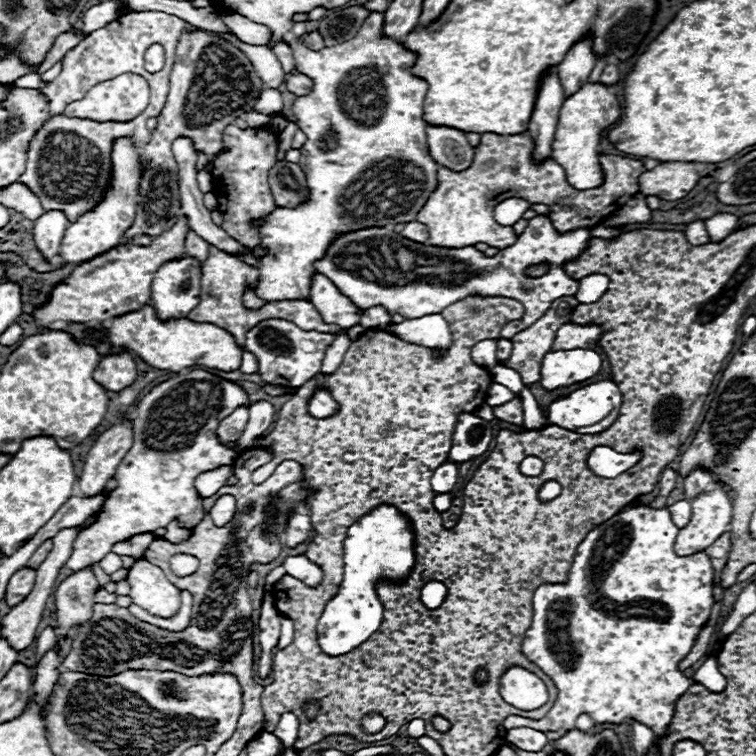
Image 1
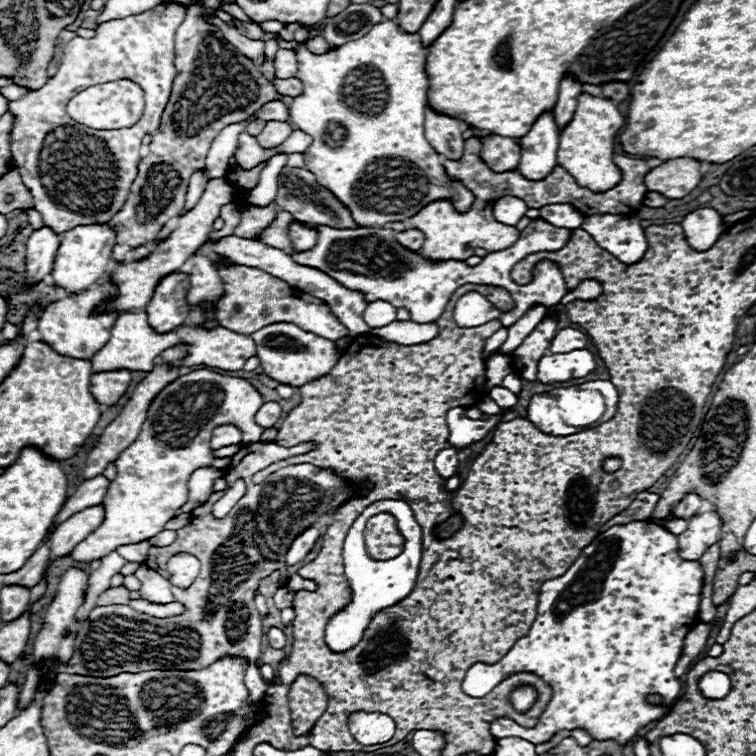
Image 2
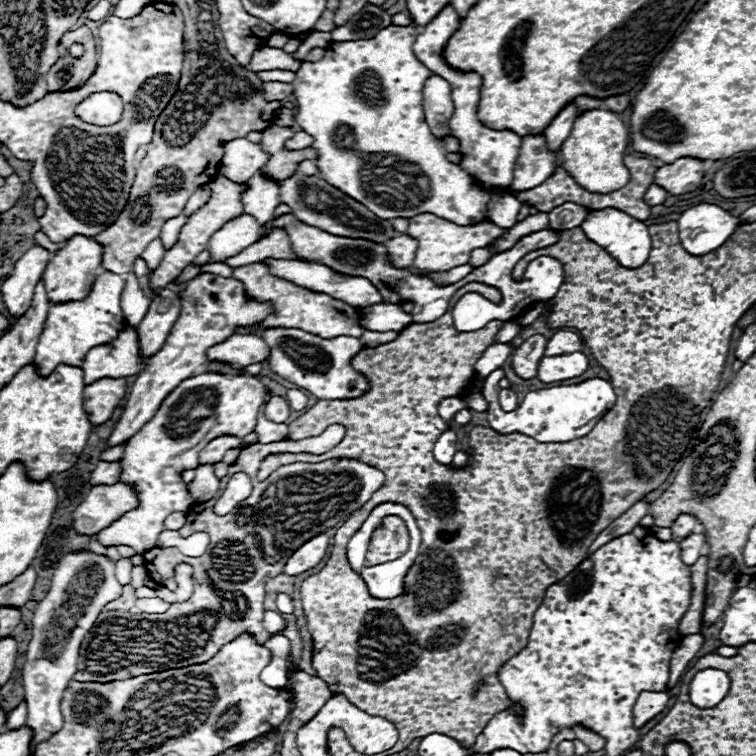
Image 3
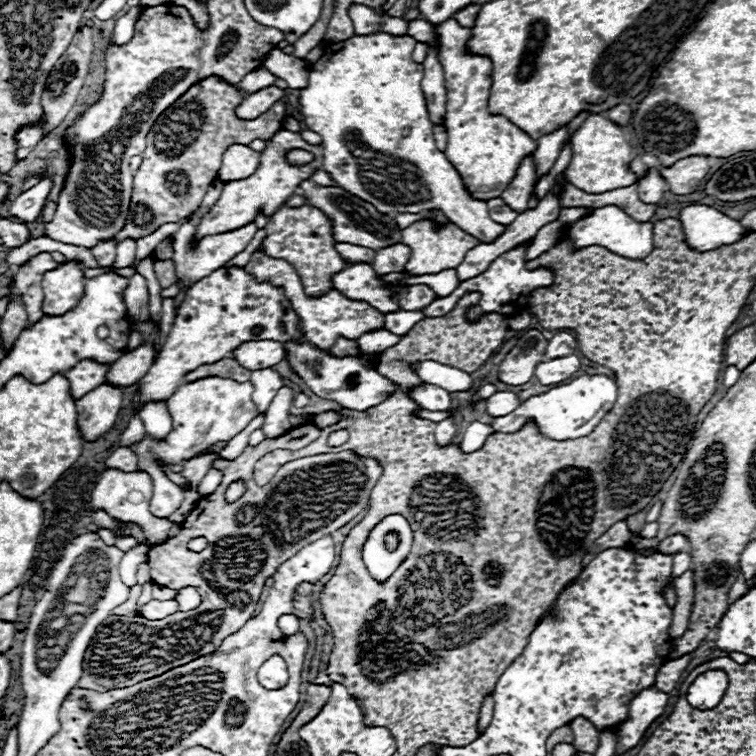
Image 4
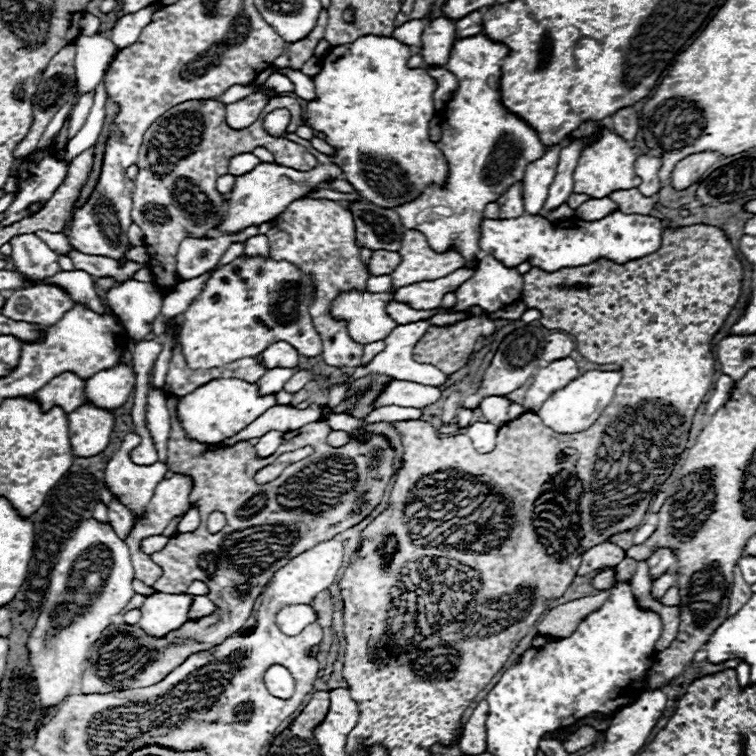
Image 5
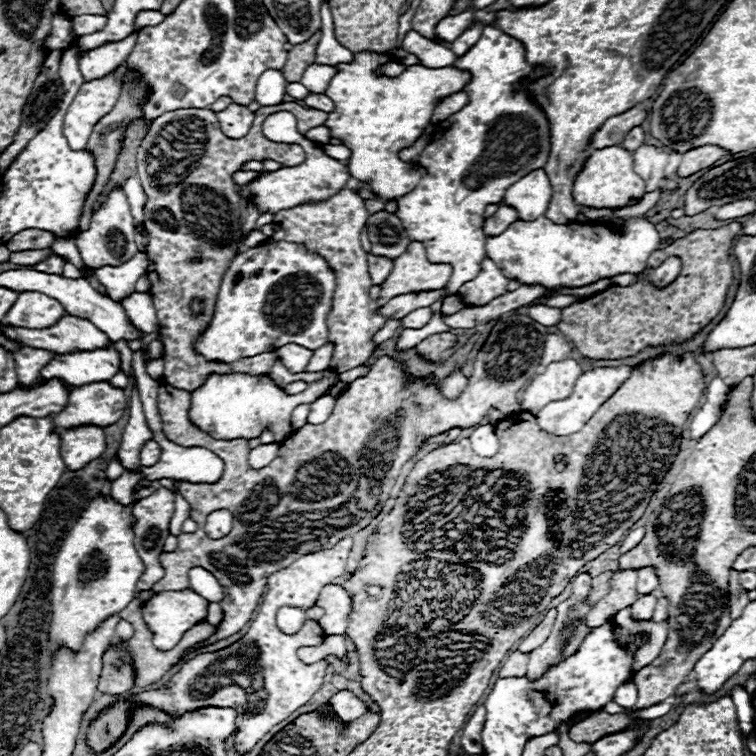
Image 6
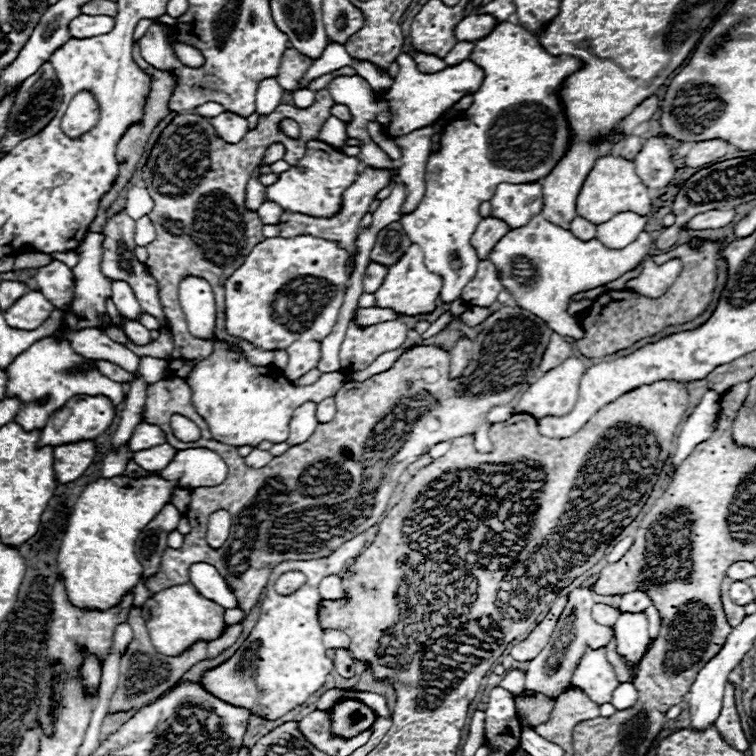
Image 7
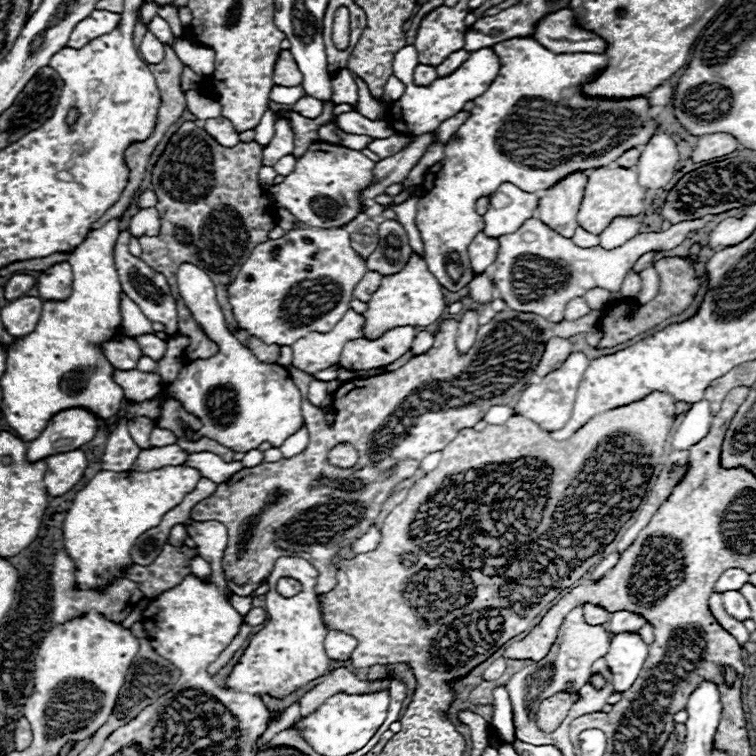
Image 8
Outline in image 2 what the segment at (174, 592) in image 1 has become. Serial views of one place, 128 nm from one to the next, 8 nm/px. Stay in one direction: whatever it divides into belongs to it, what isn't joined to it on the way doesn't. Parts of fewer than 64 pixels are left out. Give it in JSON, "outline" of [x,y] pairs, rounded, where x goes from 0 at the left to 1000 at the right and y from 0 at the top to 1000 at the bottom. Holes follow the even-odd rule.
{"outline":[[[188,746],[180,757],[177,757],[177,762],[185,767],[185,791],[190,791],[190,794],[198,794],[198,796],[204,796],[204,799],[225,799],[228,794],[230,794],[230,788],[228,788],[228,783],[225,783],[225,770],[217,765],[217,762],[212,762],[206,754],[201,754],[201,751],[196,751],[193,746]]]}

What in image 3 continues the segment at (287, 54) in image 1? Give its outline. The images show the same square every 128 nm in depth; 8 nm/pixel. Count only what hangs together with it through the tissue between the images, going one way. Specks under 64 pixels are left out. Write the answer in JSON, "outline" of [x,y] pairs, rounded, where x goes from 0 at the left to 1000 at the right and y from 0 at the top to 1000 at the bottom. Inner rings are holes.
{"outline":[[[413,42],[397,61],[394,61],[394,66],[392,69],[386,69],[384,74],[389,77],[389,79],[402,79],[405,77],[405,71],[413,66],[413,63],[418,63],[418,61],[423,61],[423,63],[431,63],[434,58],[439,56],[439,50],[437,50],[437,42]],[[354,93],[354,95],[341,95],[341,101],[349,108],[368,106],[368,108],[389,108],[389,95],[386,93]]]}

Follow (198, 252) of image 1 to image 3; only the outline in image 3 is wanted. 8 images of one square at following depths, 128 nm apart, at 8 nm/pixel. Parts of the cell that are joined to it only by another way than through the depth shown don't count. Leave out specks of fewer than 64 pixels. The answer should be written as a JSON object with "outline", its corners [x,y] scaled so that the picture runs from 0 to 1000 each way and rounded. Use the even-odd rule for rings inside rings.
{"outline":[[[262,362],[246,376],[246,384],[241,386],[241,413],[238,423],[225,437],[225,444],[220,455],[212,460],[209,468],[204,468],[196,476],[196,484],[183,492],[183,500],[175,511],[175,519],[169,521],[164,548],[153,558],[140,593],[156,590],[161,585],[169,585],[201,550],[206,548],[214,529],[246,500],[259,495],[267,481],[272,481],[272,463],[291,450],[299,450],[310,442],[312,431],[331,431],[336,426],[349,423],[360,413],[357,402],[341,402],[331,399],[323,392],[323,381],[310,368],[294,368],[288,362]]]}

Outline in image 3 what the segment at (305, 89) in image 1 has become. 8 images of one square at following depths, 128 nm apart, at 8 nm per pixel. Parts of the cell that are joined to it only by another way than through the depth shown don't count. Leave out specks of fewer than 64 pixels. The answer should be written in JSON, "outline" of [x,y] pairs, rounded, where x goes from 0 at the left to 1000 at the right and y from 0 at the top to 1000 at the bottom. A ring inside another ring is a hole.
{"outline":[[[352,108],[349,111],[349,127],[352,132],[376,132],[389,122],[386,111],[370,111],[370,108]]]}

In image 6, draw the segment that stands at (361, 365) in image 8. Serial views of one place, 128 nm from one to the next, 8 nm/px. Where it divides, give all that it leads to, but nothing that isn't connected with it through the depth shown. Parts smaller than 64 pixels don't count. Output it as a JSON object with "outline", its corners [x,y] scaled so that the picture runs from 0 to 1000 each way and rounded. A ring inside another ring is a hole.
{"outline":[[[463,249],[450,251],[426,267],[405,267],[381,278],[373,278],[362,286],[362,312],[360,317],[402,323],[410,333],[423,336],[439,360],[444,362],[444,381],[439,410],[431,418],[434,429],[434,452],[442,455],[442,468],[437,476],[437,489],[458,492],[481,481],[495,468],[495,452],[489,444],[505,434],[508,421],[500,415],[500,402],[487,392],[492,378],[484,341],[487,336],[476,325],[476,307],[484,294],[481,265]]]}

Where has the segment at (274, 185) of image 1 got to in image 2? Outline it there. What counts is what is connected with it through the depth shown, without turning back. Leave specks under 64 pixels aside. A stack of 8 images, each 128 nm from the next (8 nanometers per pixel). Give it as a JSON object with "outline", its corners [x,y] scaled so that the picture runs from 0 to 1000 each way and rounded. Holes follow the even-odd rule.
{"outline":[[[384,220],[373,222],[368,233],[365,270],[373,278],[384,280],[389,288],[405,291],[410,296],[426,296],[426,299],[439,299],[439,302],[474,302],[468,291],[463,288],[463,280],[431,249],[421,246],[415,230],[402,222],[384,222]]]}

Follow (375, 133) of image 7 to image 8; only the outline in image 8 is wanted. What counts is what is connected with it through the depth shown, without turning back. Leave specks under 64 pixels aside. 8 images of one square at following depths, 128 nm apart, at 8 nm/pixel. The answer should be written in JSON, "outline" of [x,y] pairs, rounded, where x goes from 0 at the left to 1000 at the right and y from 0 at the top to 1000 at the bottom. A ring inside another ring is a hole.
{"outline":[[[466,97],[467,103],[474,111],[474,124],[475,124],[475,136],[472,148],[479,151],[479,153],[484,153],[487,159],[505,159],[505,143],[508,143],[508,138],[505,135],[500,135],[492,124],[489,124],[489,119],[487,119],[487,111],[476,103],[476,101]]]}

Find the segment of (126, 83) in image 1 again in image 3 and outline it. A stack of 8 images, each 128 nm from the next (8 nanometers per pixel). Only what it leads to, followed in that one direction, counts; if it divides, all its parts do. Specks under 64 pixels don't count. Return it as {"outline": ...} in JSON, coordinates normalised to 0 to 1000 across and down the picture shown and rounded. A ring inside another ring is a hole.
{"outline":[[[127,122],[111,130],[101,143],[98,151],[127,167],[146,167],[161,159],[164,148],[164,135],[153,122]]]}

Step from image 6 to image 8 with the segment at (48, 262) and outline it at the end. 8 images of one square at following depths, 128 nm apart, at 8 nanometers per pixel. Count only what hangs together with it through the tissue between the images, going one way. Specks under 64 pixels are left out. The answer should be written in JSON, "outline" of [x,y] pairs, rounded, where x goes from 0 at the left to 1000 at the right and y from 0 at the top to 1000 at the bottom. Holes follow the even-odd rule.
{"outline":[[[77,347],[48,368],[56,397],[87,397],[95,389],[95,354],[90,347]]]}

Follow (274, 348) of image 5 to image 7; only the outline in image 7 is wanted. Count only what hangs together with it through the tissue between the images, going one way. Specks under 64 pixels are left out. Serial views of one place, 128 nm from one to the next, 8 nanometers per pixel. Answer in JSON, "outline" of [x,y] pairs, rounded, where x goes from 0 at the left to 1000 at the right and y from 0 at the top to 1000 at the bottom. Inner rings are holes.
{"outline":[[[389,452],[378,460],[381,466],[381,484],[378,484],[378,500],[381,503],[392,503],[399,495],[405,495],[407,489],[413,489],[421,481],[423,466],[415,463],[421,460],[423,452]],[[410,463],[413,463],[413,474],[410,474]]]}

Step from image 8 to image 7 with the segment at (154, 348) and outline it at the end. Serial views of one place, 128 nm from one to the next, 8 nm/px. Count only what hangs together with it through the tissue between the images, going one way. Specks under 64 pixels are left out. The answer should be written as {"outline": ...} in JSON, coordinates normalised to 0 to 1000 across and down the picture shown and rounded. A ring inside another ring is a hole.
{"outline":[[[164,421],[161,437],[164,437],[164,442],[167,442],[179,456],[193,456],[196,452],[201,452],[198,437],[193,437],[193,434],[190,434],[185,426],[180,426],[180,423]]]}

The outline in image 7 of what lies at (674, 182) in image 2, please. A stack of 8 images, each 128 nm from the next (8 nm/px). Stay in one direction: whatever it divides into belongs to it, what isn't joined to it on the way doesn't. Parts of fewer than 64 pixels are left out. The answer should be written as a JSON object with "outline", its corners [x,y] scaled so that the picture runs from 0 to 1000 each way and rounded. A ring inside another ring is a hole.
{"outline":[[[934,185],[934,188],[918,190],[915,198],[910,201],[910,206],[905,209],[905,214],[913,222],[923,222],[923,220],[947,214],[960,201],[963,201],[963,190],[958,185]]]}

